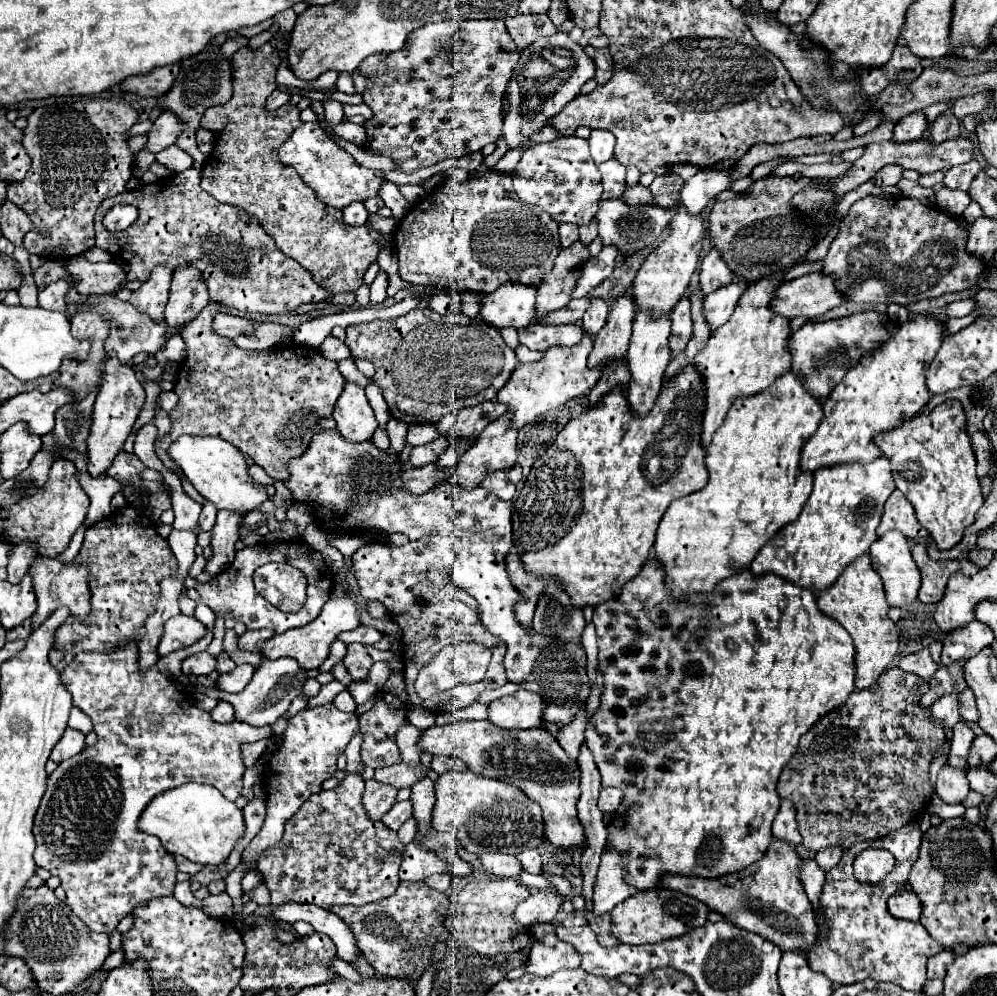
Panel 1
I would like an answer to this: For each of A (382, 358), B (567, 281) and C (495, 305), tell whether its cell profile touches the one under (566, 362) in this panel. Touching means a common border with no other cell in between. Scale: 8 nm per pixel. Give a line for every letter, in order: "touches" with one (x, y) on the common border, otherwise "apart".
A: touches (506, 381)
B: apart
C: apart

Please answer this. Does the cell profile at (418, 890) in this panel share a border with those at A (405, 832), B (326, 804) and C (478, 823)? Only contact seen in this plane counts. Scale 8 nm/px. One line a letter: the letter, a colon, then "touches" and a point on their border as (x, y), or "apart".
A: apart
B: touches (368, 902)
C: apart

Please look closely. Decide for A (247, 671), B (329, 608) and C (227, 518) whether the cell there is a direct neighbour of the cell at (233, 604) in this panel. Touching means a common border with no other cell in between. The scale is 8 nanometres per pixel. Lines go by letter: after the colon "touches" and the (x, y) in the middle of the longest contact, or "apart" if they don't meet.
A: apart
B: touches (307, 622)
C: touches (228, 565)

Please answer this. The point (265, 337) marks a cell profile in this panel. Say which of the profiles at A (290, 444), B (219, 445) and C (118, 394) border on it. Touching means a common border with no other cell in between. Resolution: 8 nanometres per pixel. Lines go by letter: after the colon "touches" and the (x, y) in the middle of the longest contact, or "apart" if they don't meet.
A: touches (249, 349)
B: apart
C: apart

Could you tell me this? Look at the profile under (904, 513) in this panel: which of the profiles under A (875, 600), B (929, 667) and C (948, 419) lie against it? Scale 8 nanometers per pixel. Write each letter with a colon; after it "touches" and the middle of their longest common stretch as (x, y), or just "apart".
A: apart
B: apart
C: touches (914, 511)

